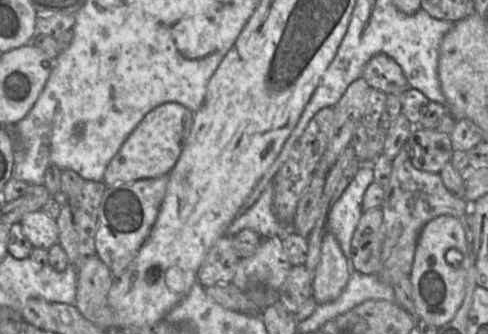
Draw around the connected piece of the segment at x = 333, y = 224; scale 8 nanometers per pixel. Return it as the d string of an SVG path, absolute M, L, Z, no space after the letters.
M374 162L362 163L353 180L331 208L326 231L333 233L340 243L347 262L351 257L351 240L362 215L363 196L374 181Z

